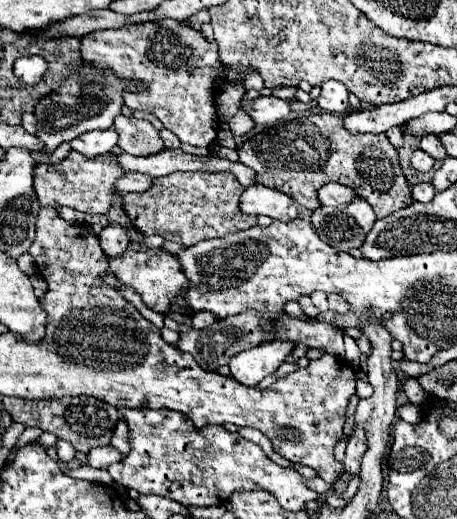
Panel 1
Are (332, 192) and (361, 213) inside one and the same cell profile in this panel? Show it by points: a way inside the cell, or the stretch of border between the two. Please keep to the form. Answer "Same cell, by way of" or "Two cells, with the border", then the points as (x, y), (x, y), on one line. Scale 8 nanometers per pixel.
Two cells, with the border (321, 205), (336, 206), (336, 204), (350, 203), (356, 196)

